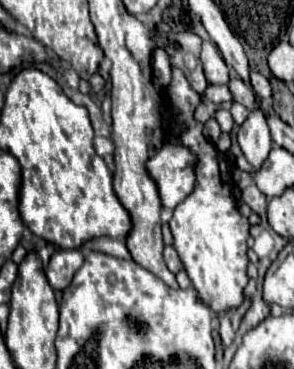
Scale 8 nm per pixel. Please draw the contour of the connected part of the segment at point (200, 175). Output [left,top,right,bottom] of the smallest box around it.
[164,66,248,314]

